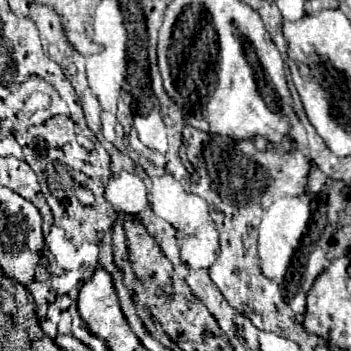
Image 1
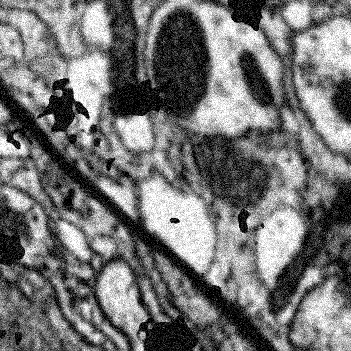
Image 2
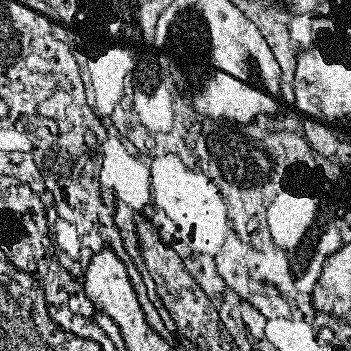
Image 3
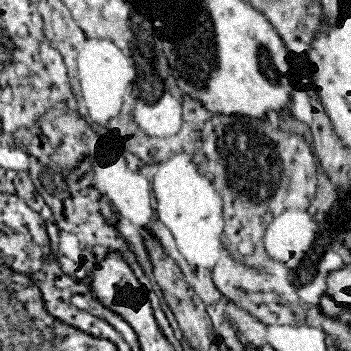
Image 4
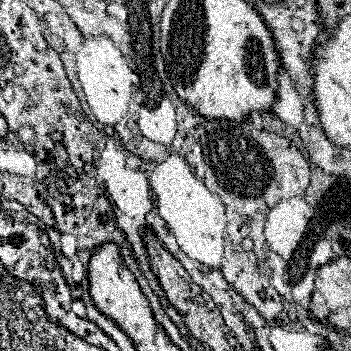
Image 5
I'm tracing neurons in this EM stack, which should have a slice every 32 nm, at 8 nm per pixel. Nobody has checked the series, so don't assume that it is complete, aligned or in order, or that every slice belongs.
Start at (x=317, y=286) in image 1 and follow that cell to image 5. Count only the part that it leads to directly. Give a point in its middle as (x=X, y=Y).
(x=344, y=299)

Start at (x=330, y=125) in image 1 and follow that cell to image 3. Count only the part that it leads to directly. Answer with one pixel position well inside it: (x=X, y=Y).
(x=336, y=89)

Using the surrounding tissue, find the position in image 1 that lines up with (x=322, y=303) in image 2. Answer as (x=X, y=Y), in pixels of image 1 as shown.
(x=335, y=287)

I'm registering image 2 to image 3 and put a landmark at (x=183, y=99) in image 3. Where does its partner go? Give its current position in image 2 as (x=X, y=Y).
(x=166, y=113)

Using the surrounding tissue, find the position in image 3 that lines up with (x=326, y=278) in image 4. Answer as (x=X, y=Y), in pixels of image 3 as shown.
(x=324, y=260)

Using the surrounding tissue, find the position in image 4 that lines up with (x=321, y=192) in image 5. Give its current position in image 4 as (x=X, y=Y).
(x=327, y=204)

